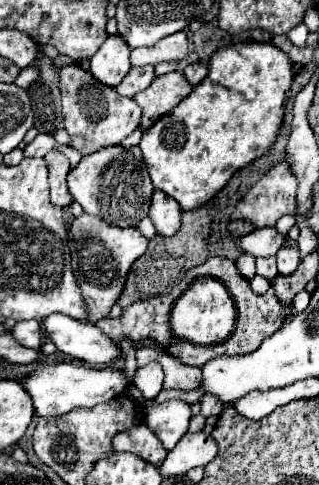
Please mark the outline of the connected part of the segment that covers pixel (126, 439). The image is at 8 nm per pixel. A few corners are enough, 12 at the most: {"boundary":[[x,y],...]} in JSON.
{"boundary":[[141,423],[113,437],[113,449],[129,451],[159,467],[167,455]]}

